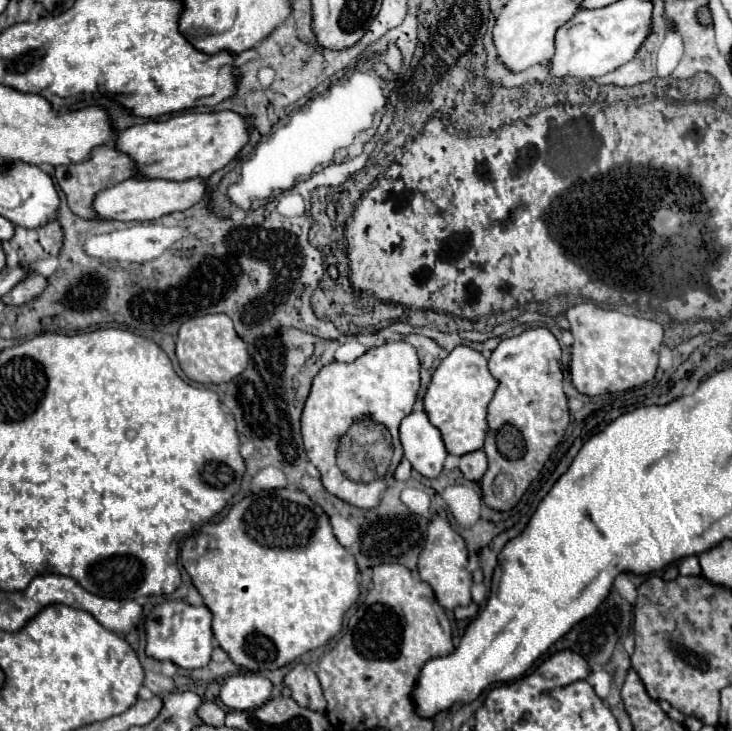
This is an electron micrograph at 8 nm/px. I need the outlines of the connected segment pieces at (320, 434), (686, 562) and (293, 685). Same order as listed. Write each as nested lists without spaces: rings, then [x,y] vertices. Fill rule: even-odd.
[[[407,341],[383,343],[361,355],[351,365],[333,361],[317,373],[301,415],[301,433],[303,433],[303,445],[307,457],[319,469],[323,487],[331,495],[359,509],[373,509],[379,505],[381,495],[389,485],[389,477],[375,479],[371,483],[349,481],[335,463],[337,445],[339,439],[355,421],[365,421],[365,419],[379,421],[393,435],[395,457],[391,461],[391,469],[395,469],[403,457],[403,449],[399,449],[399,423],[405,415],[413,411],[417,391],[419,391],[419,357],[415,347],[409,345]]]
[[[697,555],[685,557],[685,559],[679,563],[679,573],[681,573],[681,575],[699,575],[699,573],[701,573],[699,557],[697,557]]]
[[[297,663],[287,675],[285,685],[293,691],[293,699],[311,711],[325,711],[327,703],[317,675],[303,663]]]

